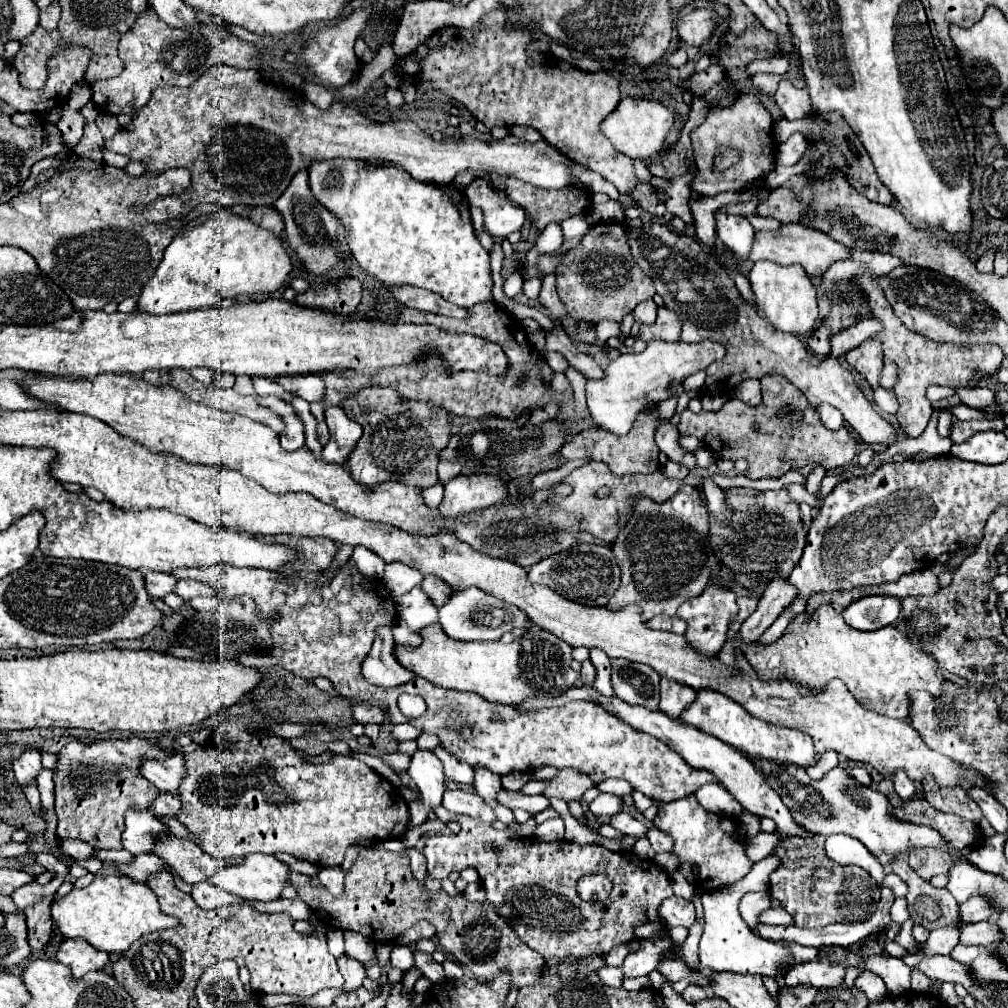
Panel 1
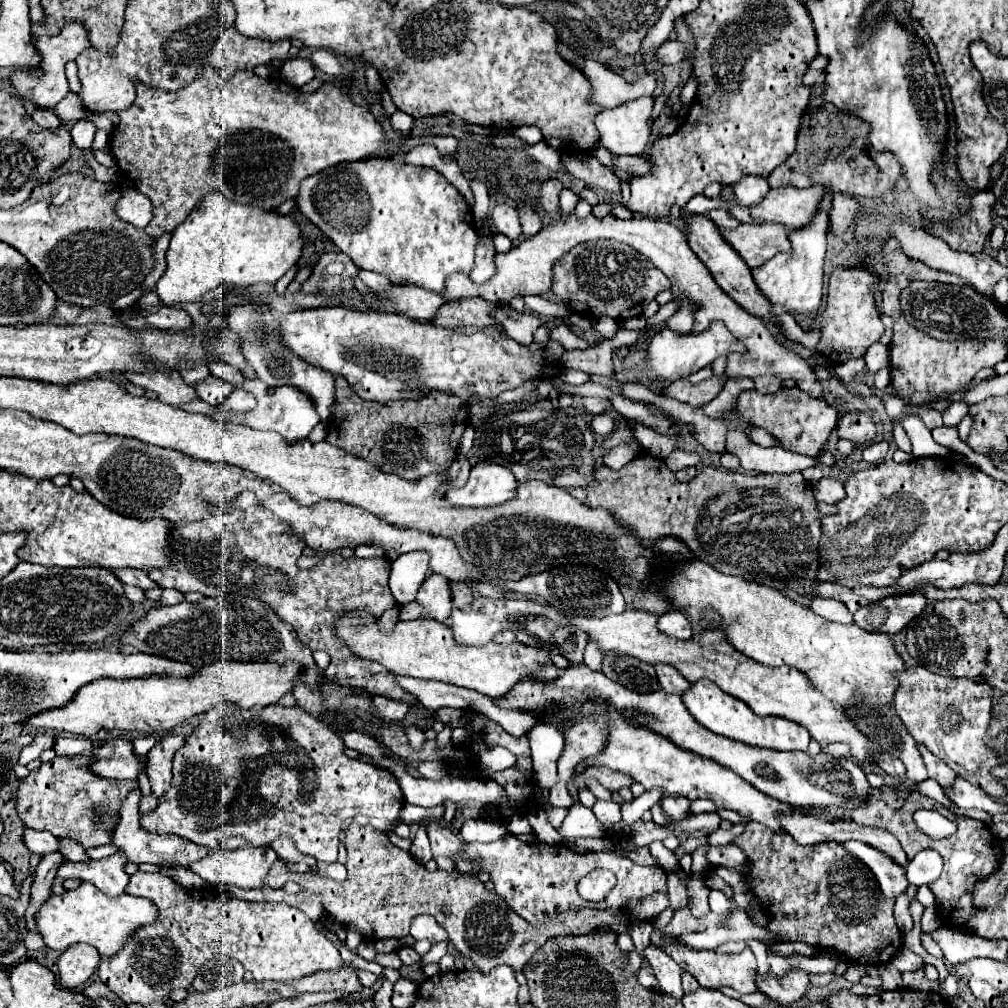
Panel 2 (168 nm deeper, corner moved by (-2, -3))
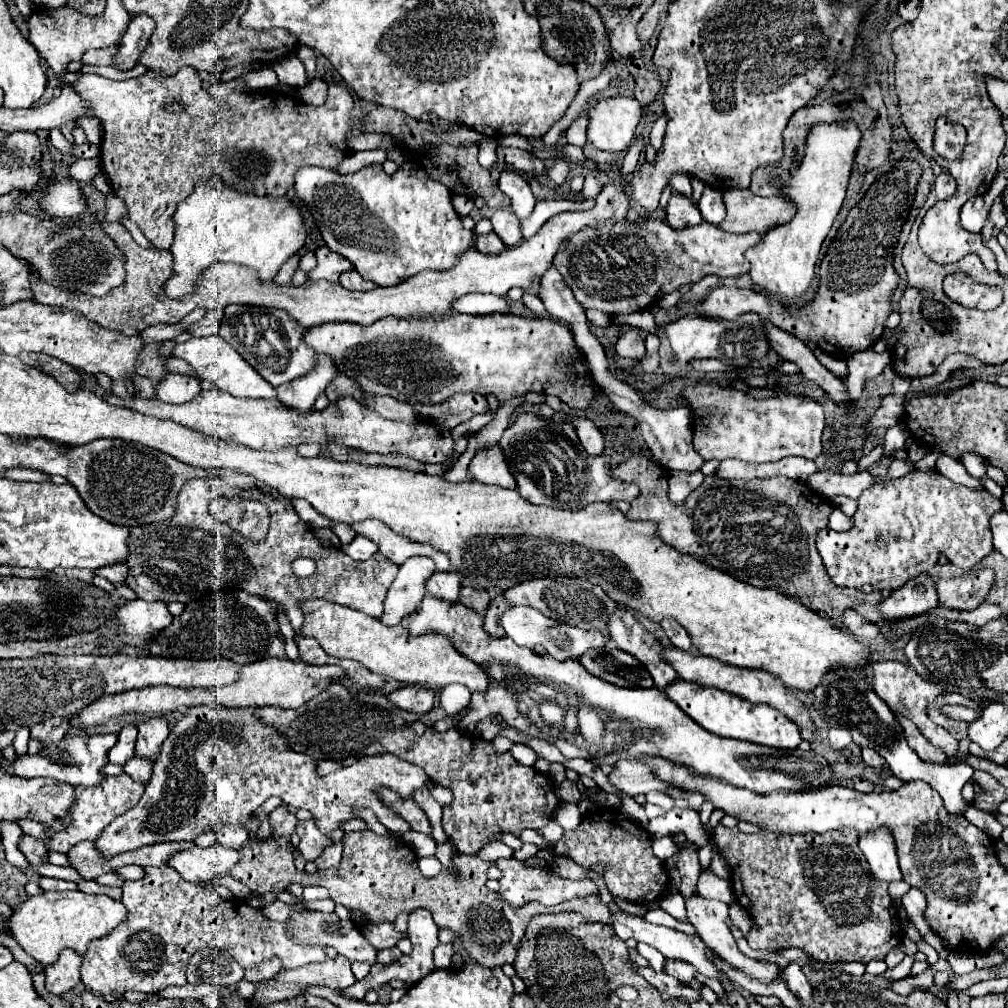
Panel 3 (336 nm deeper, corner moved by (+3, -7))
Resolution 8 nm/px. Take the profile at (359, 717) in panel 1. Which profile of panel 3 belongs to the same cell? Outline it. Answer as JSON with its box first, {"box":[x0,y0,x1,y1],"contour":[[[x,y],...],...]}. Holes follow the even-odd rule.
{"box":[387,685,433,715],"contour":[[[417,685],[397,689],[397,691],[389,693],[387,699],[395,707],[399,707],[403,711],[409,711],[409,713],[415,713],[415,715],[423,715],[423,713],[433,709],[433,691],[417,687]]]}

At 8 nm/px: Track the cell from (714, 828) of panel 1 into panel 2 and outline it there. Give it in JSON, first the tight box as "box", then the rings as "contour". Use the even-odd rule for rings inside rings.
{"box":[660,797,690,823],"contour":[[[664,797],[662,801],[660,801],[660,805],[662,805],[662,809],[674,819],[674,823],[676,821],[680,821],[680,819],[684,819],[686,817],[686,811],[688,811],[688,807],[690,807],[690,801],[686,799],[686,797]]]}

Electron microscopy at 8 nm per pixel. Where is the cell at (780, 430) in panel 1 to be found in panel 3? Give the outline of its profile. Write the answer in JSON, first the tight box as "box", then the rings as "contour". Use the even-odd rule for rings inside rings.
{"box":[863,375,911,431],"contour":[[[896,375],[893,381],[893,392],[895,393],[882,400],[883,404],[869,419],[869,423],[863,425],[863,429],[871,431],[871,429],[879,427],[889,428],[900,422],[904,415],[904,391],[908,390],[910,384],[911,379]]]}

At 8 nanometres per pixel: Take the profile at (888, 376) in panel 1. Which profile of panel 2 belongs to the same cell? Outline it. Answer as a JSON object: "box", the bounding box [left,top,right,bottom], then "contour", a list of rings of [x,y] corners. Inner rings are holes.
{"box":[864,343,890,373],"contour":[[[874,343],[874,345],[868,349],[864,361],[866,361],[866,367],[868,367],[870,371],[874,371],[874,373],[876,373],[878,369],[882,369],[882,367],[888,367],[890,363],[889,348],[886,347],[886,345],[882,345],[882,343]]]}

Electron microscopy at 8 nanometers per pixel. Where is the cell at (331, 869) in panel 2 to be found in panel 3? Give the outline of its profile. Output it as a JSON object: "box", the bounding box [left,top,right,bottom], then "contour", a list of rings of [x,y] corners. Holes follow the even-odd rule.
{"box":[315,843,341,869],"contour":[[[333,843],[321,853],[321,857],[315,859],[315,865],[317,869],[331,869],[339,867],[339,861],[341,861],[341,843]]]}

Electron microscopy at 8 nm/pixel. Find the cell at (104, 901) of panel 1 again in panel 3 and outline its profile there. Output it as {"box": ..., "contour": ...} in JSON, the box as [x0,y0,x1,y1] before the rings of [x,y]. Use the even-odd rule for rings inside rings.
{"box":[9,889,125,965],"contour":[[[79,889],[63,893],[47,891],[43,895],[29,897],[15,909],[9,921],[9,931],[31,957],[35,957],[41,965],[51,965],[63,949],[73,949],[79,955],[85,955],[91,941],[109,935],[125,919],[125,905],[107,895],[87,895]]]}

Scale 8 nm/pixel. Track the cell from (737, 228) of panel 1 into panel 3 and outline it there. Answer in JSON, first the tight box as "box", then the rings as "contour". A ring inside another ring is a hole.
{"box":[699,187,725,225],"contour":[[[705,187],[703,197],[699,199],[699,211],[707,223],[721,225],[725,219],[725,205],[721,199],[721,191]]]}

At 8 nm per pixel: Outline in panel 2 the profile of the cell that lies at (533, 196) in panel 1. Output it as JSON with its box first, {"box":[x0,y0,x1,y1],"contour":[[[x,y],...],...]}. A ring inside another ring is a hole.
{"box":[540,181,562,213],"contour":[[[546,181],[540,189],[540,207],[546,211],[546,213],[558,213],[560,207],[558,207],[558,193],[562,189],[562,181]]]}

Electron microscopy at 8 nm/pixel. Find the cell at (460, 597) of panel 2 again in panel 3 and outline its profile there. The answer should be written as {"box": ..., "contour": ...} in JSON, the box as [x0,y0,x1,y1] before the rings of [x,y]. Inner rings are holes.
{"box":[459,587,491,615],"contour":[[[463,587],[461,593],[459,593],[459,603],[473,609],[479,615],[485,613],[489,601],[491,601],[491,597],[489,597],[487,591],[477,591],[477,589],[471,589],[471,587]]]}

